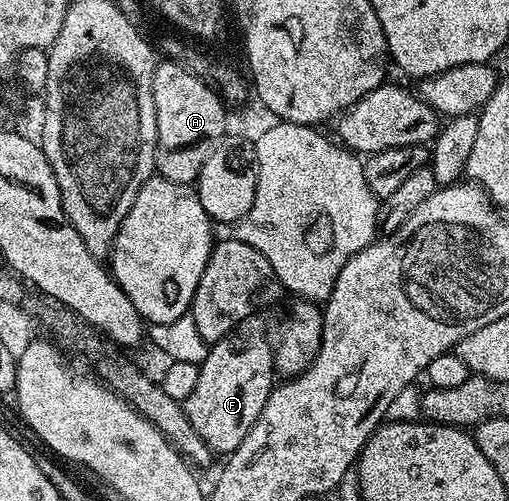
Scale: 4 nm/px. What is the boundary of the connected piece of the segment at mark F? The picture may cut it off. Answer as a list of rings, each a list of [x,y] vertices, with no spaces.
[[[255,314],[240,323],[227,336],[209,345],[198,370],[196,390],[188,394],[184,411],[192,430],[208,442],[211,453],[229,454],[244,442],[244,434],[252,430],[268,394],[276,383],[274,344],[266,337],[266,324]]]

